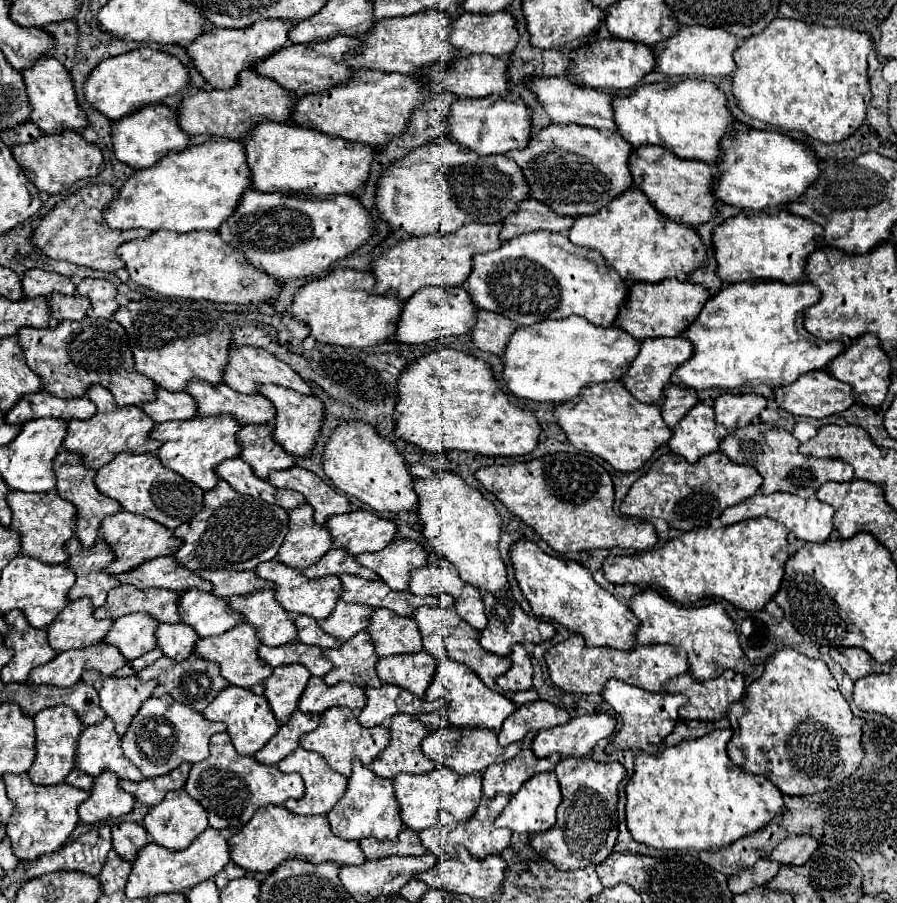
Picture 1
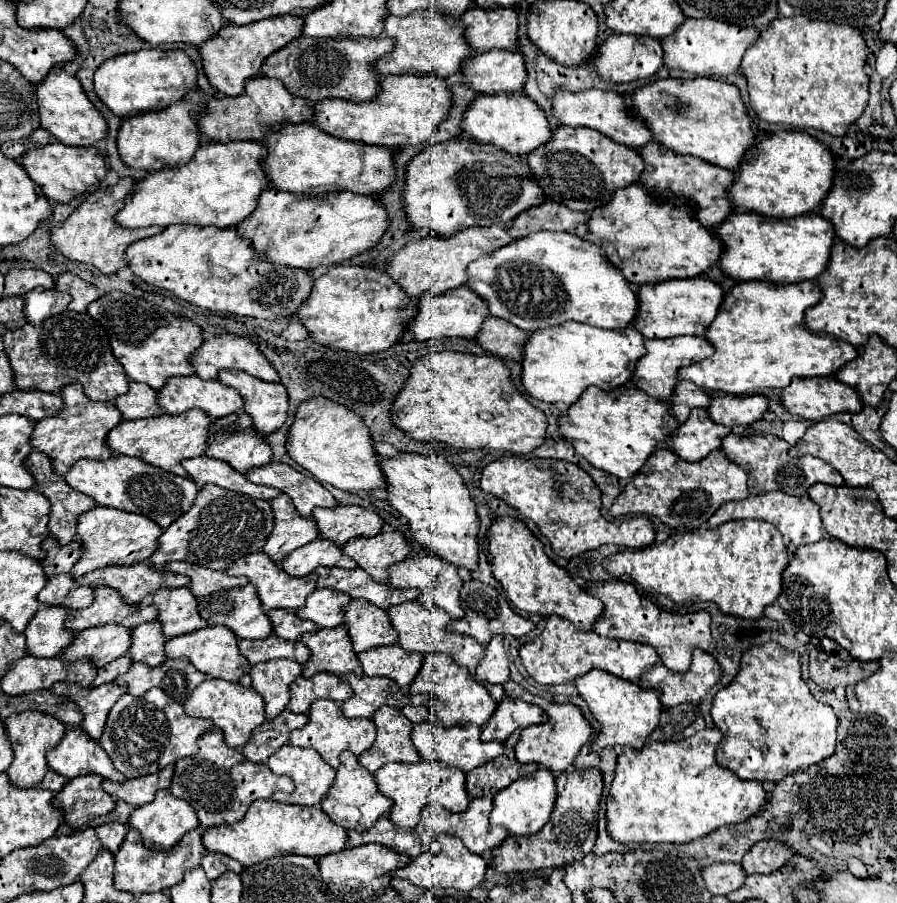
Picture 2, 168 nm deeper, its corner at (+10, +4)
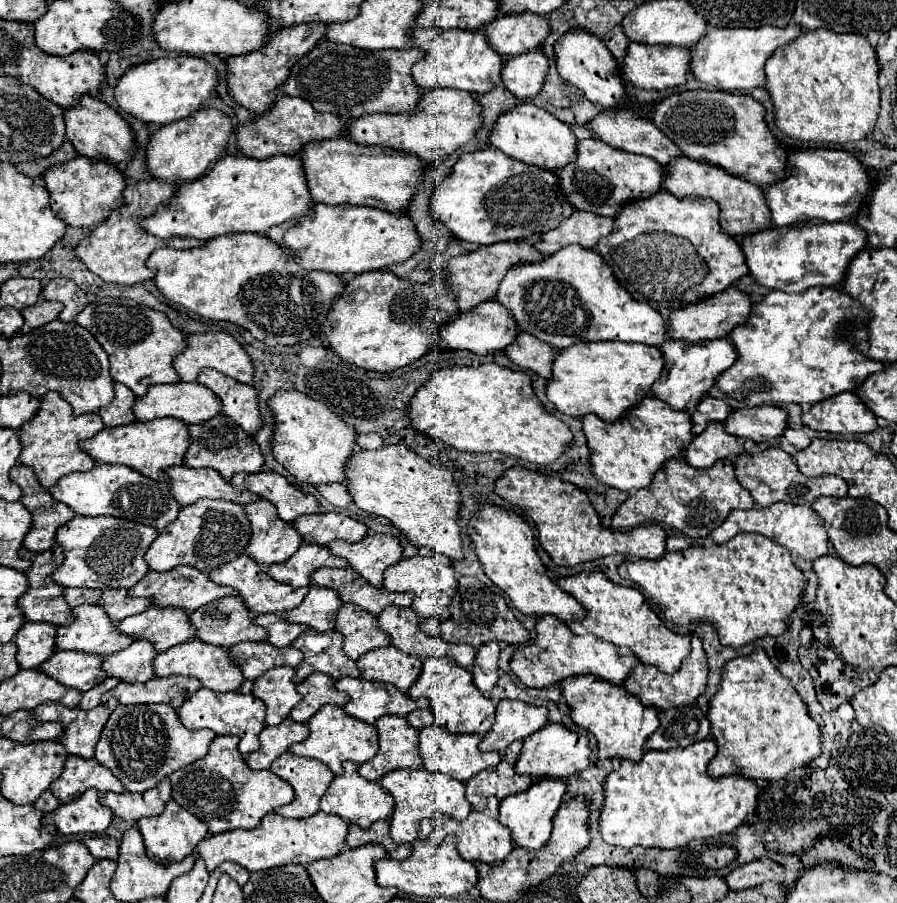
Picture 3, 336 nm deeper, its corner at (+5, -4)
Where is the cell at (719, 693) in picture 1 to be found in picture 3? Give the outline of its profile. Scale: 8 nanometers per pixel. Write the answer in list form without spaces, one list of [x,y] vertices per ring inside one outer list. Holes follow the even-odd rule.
[[[697,635],[691,637],[691,655],[681,663],[681,669],[673,675],[665,675],[661,673],[657,667],[651,665],[639,665],[635,667],[635,671],[631,671],[631,675],[627,677],[627,683],[623,683],[623,687],[637,695],[641,699],[643,705],[655,707],[655,709],[675,709],[675,707],[685,707],[689,703],[695,703],[697,697],[705,691],[707,687],[707,655],[703,651],[701,639]]]

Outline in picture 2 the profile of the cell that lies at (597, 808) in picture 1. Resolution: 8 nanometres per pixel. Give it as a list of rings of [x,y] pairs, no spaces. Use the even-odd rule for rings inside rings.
[[[598,769],[584,771],[566,771],[556,777],[556,807],[552,811],[550,821],[538,835],[530,837],[514,837],[508,835],[500,847],[492,849],[494,869],[498,873],[524,873],[538,869],[554,869],[564,867],[566,863],[584,859],[596,841],[598,835],[598,809],[602,797],[602,773]]]

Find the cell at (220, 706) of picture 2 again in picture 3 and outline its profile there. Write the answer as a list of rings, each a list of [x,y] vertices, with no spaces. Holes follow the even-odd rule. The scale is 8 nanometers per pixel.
[[[205,687],[191,695],[191,699],[187,699],[183,707],[177,709],[177,715],[187,729],[211,729],[217,735],[237,735],[241,739],[241,755],[249,755],[259,749],[259,733],[265,727],[265,707],[261,699],[243,693],[215,693]]]

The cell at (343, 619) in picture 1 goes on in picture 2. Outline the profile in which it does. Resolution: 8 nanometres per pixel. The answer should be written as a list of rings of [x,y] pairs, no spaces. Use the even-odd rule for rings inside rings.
[[[314,589],[312,595],[308,595],[304,607],[296,611],[300,619],[310,619],[318,627],[336,627],[344,621],[346,605],[350,603],[350,597],[340,591],[332,589]]]

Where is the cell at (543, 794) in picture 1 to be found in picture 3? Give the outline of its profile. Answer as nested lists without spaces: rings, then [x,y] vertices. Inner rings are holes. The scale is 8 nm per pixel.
[[[537,779],[537,781],[533,781],[533,785],[527,791],[501,801],[499,823],[511,829],[511,837],[513,837],[515,845],[529,849],[529,851],[535,851],[547,843],[547,839],[551,835],[551,827],[553,827],[551,821],[553,821],[555,811],[561,805],[563,793],[565,793],[563,781],[559,781],[559,779]]]

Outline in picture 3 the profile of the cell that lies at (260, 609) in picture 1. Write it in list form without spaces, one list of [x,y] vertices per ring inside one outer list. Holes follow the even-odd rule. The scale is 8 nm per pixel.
[[[231,595],[231,597],[211,601],[211,603],[203,605],[201,609],[191,611],[189,619],[191,619],[193,627],[197,629],[197,639],[201,639],[205,643],[233,647],[241,641],[265,641],[267,639],[267,631],[253,621],[245,601],[241,599],[241,595]]]

